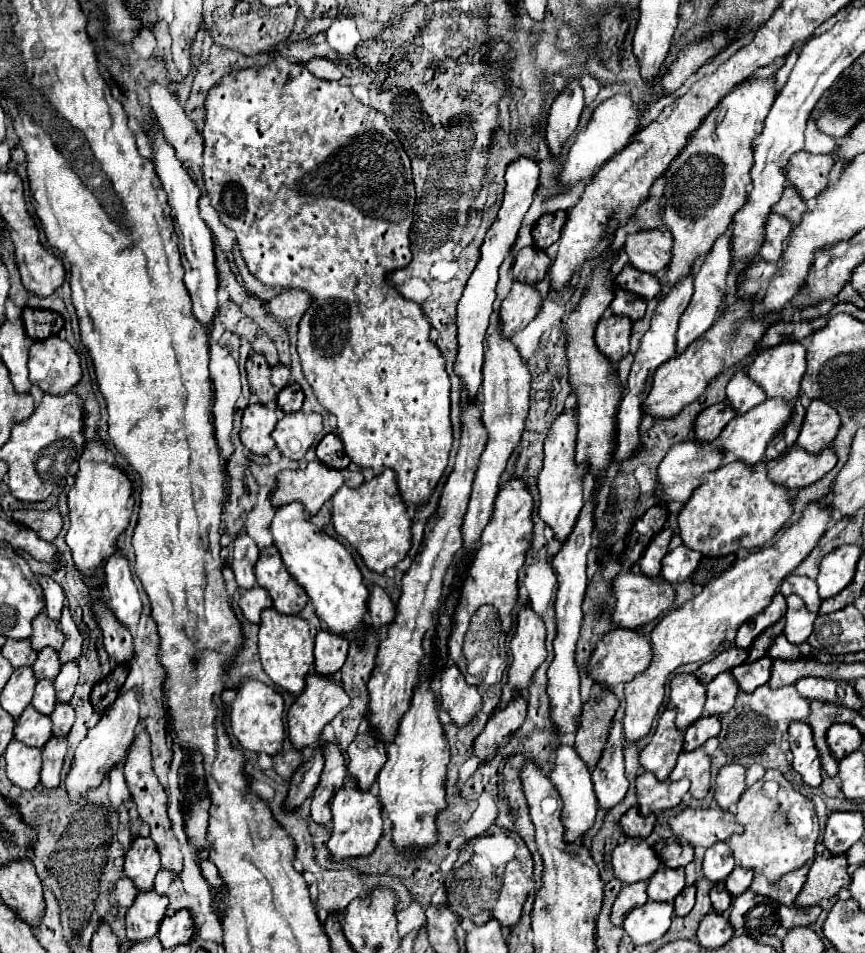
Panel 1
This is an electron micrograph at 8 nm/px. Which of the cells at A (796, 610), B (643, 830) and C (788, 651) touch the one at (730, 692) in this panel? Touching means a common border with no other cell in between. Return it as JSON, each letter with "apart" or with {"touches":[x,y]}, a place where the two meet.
{"A":"apart","B":"apart","C":"apart"}

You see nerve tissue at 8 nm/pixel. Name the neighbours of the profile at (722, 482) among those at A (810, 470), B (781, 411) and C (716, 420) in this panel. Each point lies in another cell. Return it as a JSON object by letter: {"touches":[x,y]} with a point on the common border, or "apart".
{"A":{"touches":[774,482]},"B":{"touches":[743,463]},"C":"apart"}

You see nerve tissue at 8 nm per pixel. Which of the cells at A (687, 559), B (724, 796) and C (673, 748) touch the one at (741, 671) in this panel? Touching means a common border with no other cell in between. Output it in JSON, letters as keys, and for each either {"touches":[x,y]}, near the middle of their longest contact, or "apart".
{"A":"apart","B":"apart","C":"apart"}

